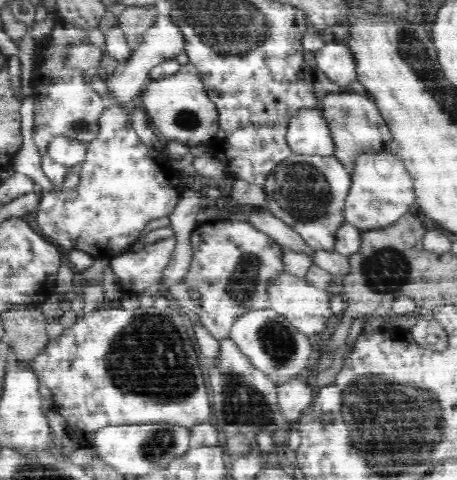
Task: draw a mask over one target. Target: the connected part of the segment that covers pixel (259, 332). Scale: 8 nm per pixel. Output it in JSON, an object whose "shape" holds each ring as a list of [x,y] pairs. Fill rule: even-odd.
{"shape":[[[271,307],[242,313],[234,321],[229,338],[258,371],[275,383],[296,380],[298,375],[309,372],[313,367],[314,356],[310,339],[295,328],[286,316]]]}

